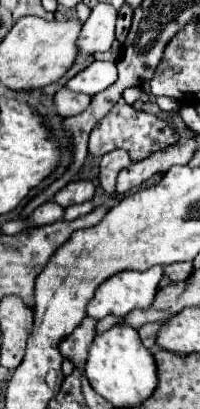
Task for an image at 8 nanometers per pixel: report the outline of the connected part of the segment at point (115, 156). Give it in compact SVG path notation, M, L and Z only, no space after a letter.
M123 149L109 151L107 155L103 155L103 157L101 157L101 173L99 173L101 187L103 187L107 193L113 193L113 191L115 191L117 173L119 173L123 167L129 167L131 163L133 163L133 161L129 159L129 153L123 151Z

